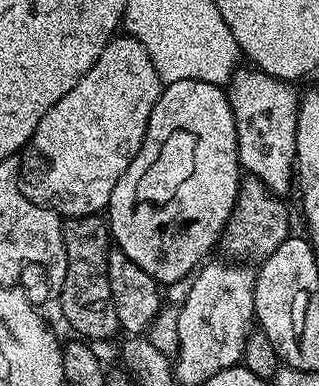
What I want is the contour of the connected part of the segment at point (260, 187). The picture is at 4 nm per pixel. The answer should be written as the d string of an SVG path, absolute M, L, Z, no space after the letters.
M243 173L238 180L238 195L234 211L222 230L220 250L227 254L230 260L261 260L272 256L286 238L291 237L290 214L281 197L273 194L254 174Z

